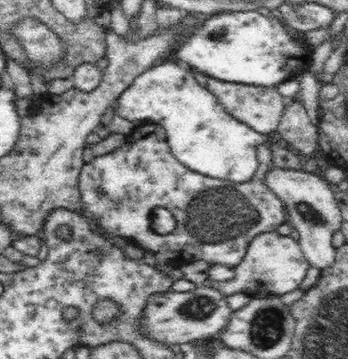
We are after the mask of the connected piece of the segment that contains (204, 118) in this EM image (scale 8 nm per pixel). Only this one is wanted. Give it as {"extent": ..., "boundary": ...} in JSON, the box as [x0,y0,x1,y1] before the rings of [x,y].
{"extent":[116,61,271,182],"boundary":[[[163,61],[137,76],[129,88],[119,95],[116,101],[116,115],[125,123],[158,124],[163,127],[169,137],[169,147],[173,155],[191,171],[207,175],[218,180],[242,182],[250,180],[256,172],[258,161],[255,147],[263,140],[271,139],[265,134],[259,134],[247,125],[234,119],[219,103],[211,91],[197,82],[189,69],[183,69],[175,62]]]}

